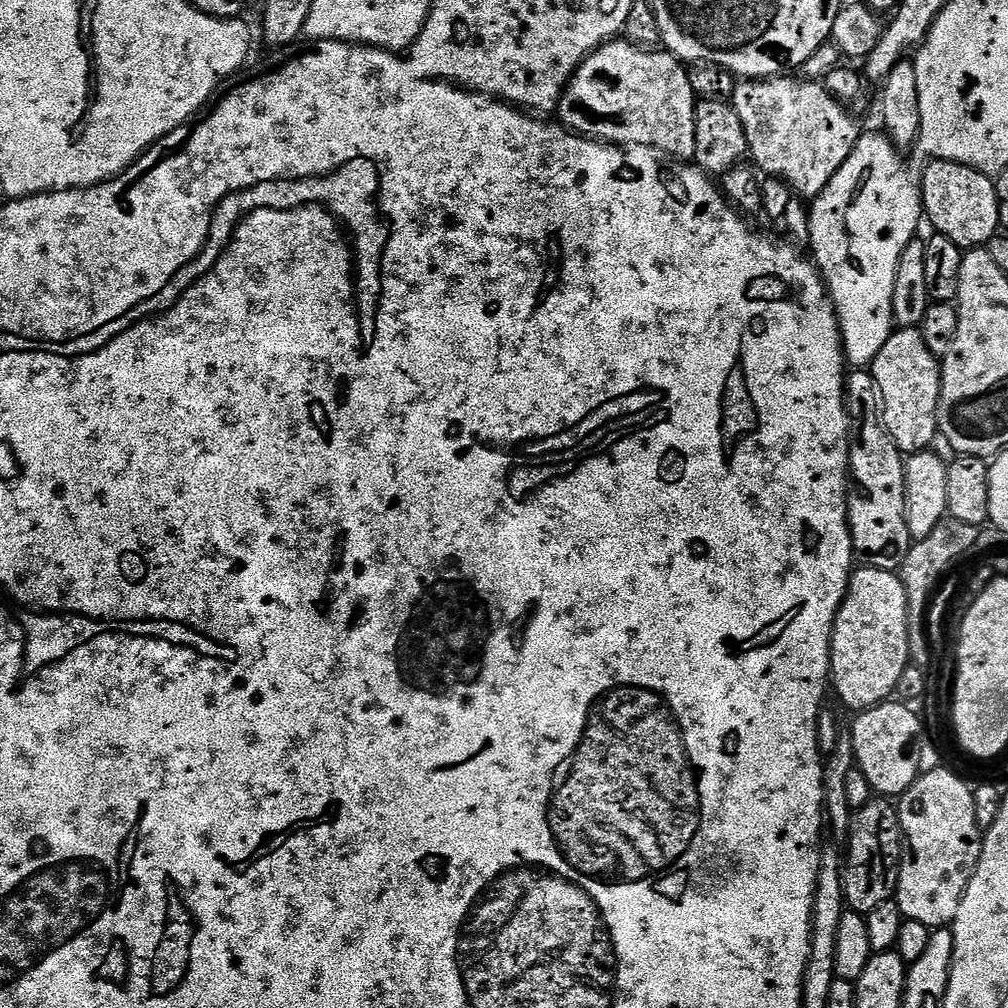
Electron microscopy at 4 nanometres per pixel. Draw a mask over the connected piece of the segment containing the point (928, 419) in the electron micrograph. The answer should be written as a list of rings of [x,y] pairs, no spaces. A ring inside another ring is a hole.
[[[897,327],[870,366],[880,394],[884,428],[905,454],[931,449],[935,445],[932,443],[938,440],[941,367],[941,361],[931,352],[919,327]]]

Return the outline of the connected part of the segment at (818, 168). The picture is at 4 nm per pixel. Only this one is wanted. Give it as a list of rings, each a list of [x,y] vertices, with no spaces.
[[[781,74],[766,80],[741,79],[735,85],[730,97],[732,109],[742,118],[742,130],[746,130],[746,142],[753,165],[764,176],[777,176],[792,187],[800,198],[815,198],[826,190],[830,178],[838,174],[842,162],[850,158],[854,146],[860,141],[862,128],[847,112],[841,101],[835,100],[823,86],[815,80],[797,78],[792,74]]]

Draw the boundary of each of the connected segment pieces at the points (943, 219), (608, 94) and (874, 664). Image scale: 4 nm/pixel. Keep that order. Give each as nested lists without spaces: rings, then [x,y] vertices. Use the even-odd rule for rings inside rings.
[[[949,160],[925,163],[922,179],[923,215],[939,235],[950,238],[962,250],[987,245],[1001,231],[995,179],[965,164]]]
[[[613,38],[593,50],[568,79],[568,85],[560,96],[559,123],[569,132],[595,138],[605,144],[637,144],[640,148],[657,148],[668,156],[676,156],[672,158],[680,162],[691,161],[696,154],[694,122],[698,97],[691,88],[688,71],[689,69],[667,50],[639,48],[626,39]]]
[[[867,566],[857,567],[832,631],[831,691],[836,691],[837,698],[852,714],[891,701],[902,670],[910,666],[909,650],[908,599],[899,575]]]

